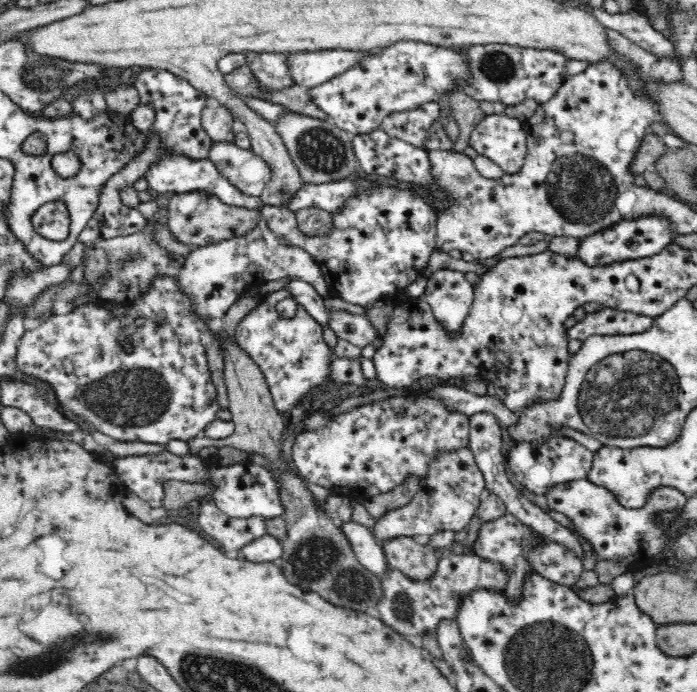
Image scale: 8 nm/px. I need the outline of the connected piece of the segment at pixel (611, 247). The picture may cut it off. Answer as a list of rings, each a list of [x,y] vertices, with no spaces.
[[[654,212],[648,216],[640,216],[636,220],[620,220],[612,228],[604,228],[604,230],[594,232],[592,236],[584,238],[580,242],[578,258],[590,266],[608,266],[608,264],[616,264],[622,260],[648,258],[648,256],[660,254],[666,246],[672,244],[672,240],[676,240],[676,236],[680,236],[680,234],[676,232],[674,222],[668,216],[656,216],[656,212]]]

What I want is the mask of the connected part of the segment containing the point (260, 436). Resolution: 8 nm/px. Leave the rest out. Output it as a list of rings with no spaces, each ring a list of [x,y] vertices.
[[[220,330],[212,332],[214,338],[220,342],[220,354],[224,358],[224,378],[228,386],[228,396],[230,396],[230,414],[234,422],[234,434],[226,438],[206,438],[204,432],[200,432],[196,438],[188,440],[190,444],[190,454],[198,454],[202,448],[224,448],[232,446],[238,450],[244,450],[248,454],[264,454],[272,460],[276,466],[270,470],[272,476],[280,480],[280,502],[284,506],[284,520],[288,526],[288,538],[282,542],[284,546],[284,556],[280,570],[284,572],[286,580],[290,584],[296,584],[304,592],[316,592],[324,600],[350,608],[356,612],[364,612],[372,618],[380,618],[376,612],[376,604],[382,598],[382,586],[380,586],[380,576],[374,572],[368,572],[364,566],[358,564],[356,554],[344,538],[340,524],[334,522],[320,510],[316,504],[312,492],[308,486],[296,478],[290,478],[286,470],[288,466],[280,462],[280,450],[282,450],[282,436],[284,436],[284,420],[280,418],[280,412],[274,406],[274,398],[270,394],[270,386],[266,382],[266,376],[262,374],[260,366],[240,348],[236,336],[224,336]]]

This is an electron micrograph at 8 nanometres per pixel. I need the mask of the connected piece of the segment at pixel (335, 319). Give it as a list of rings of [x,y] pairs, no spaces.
[[[328,312],[328,316],[328,324],[338,334],[338,340],[346,340],[360,350],[382,340],[378,328],[364,316],[356,316],[350,312]]]

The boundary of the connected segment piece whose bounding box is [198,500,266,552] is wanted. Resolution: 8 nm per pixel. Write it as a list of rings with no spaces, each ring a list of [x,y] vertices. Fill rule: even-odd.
[[[202,500],[202,510],[198,518],[198,526],[218,542],[218,548],[224,552],[240,552],[248,544],[266,536],[266,520],[264,518],[248,518],[248,520],[232,520],[226,512],[222,512],[212,500]]]

